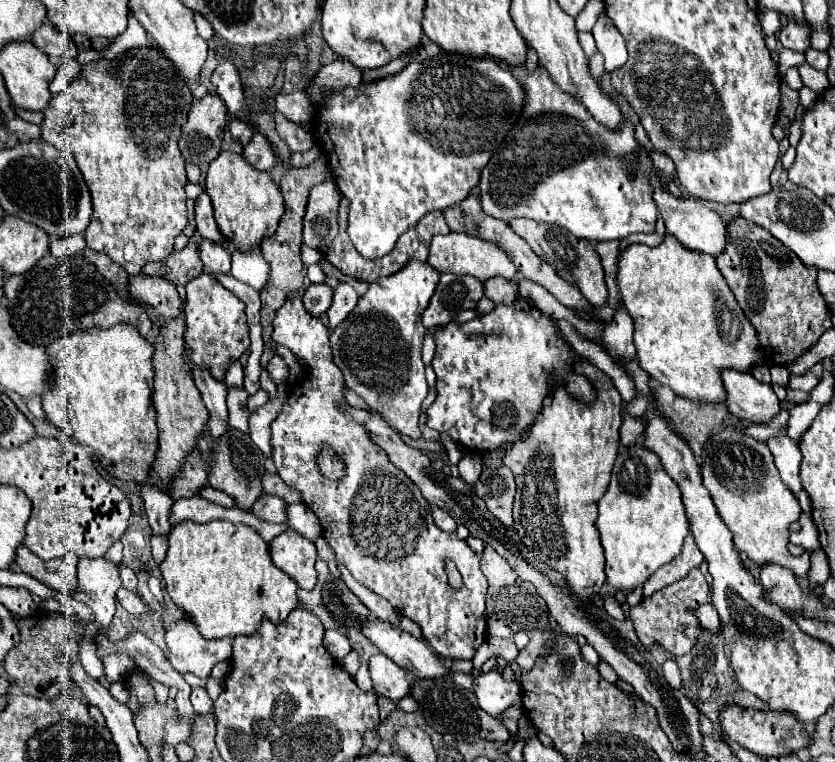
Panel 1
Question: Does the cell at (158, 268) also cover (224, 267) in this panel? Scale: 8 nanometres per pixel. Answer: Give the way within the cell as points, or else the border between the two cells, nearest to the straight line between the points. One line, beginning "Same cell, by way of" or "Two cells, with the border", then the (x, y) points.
Two cells, with the border (197, 240), (197, 242), (199, 243), (200, 259), (202, 260), (202, 263), (204, 264), (206, 271)

